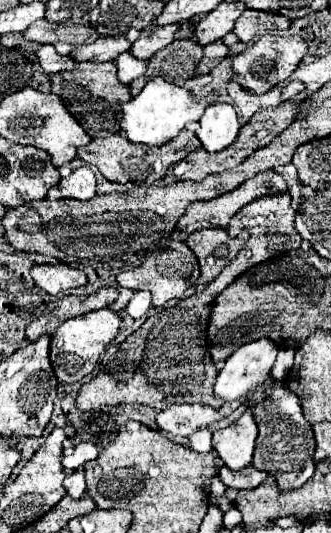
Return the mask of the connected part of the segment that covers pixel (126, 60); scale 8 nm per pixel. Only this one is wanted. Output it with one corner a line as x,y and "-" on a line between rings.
123,52
119,54
119,58
115,60
117,64
117,78
121,84
129,84
133,82
135,78
143,76
145,74
145,66
147,66
147,60
137,60
131,56
131,52

